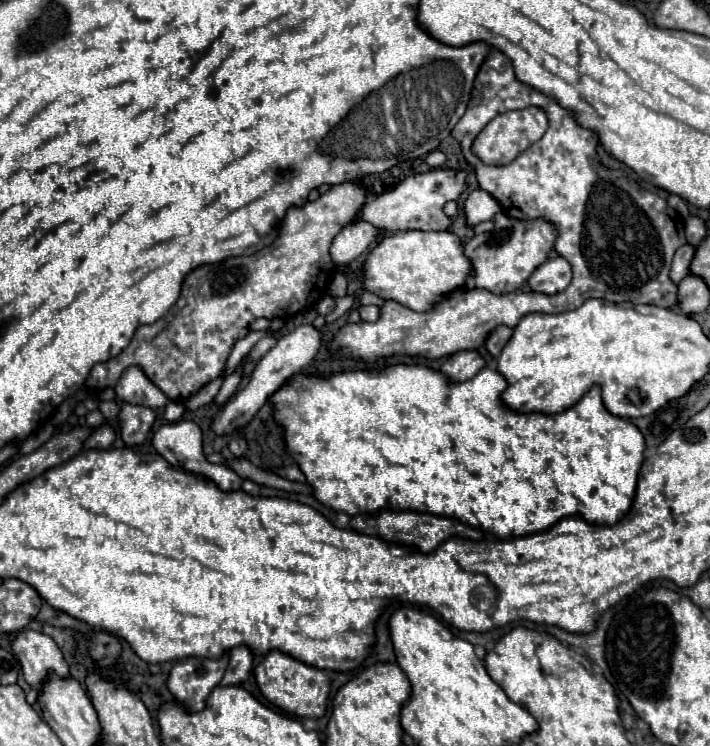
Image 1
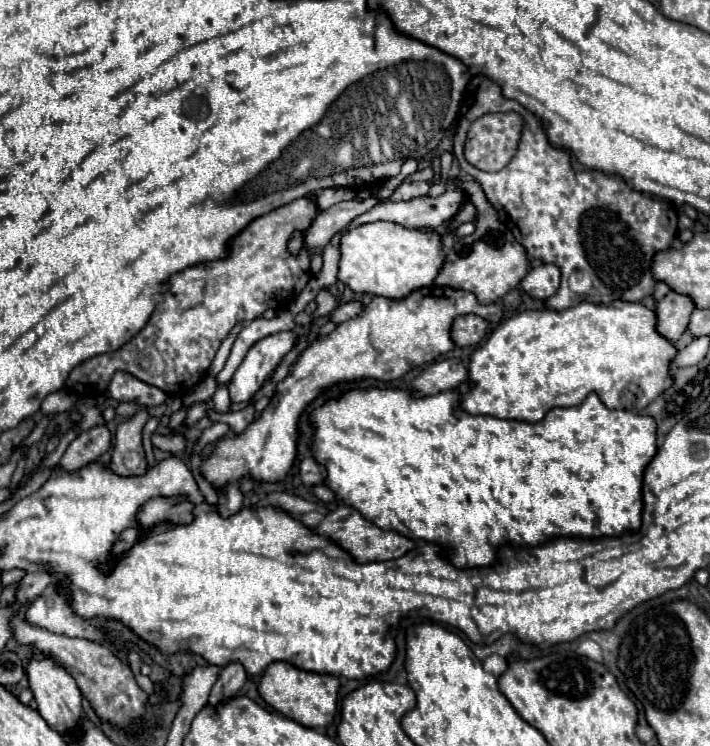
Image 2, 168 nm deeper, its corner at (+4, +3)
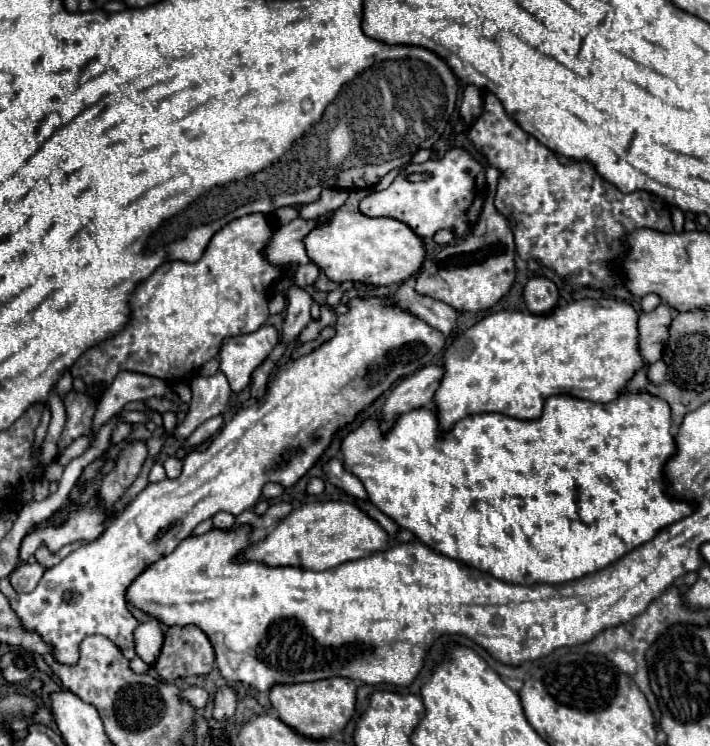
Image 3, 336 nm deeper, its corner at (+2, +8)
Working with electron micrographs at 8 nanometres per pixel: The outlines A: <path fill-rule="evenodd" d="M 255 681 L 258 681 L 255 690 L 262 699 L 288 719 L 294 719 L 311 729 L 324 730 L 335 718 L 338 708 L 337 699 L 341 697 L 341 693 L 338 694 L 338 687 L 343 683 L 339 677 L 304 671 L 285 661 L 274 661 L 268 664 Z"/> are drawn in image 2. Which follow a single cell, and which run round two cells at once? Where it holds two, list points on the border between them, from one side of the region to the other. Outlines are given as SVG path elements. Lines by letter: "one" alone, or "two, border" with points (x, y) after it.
A: one

